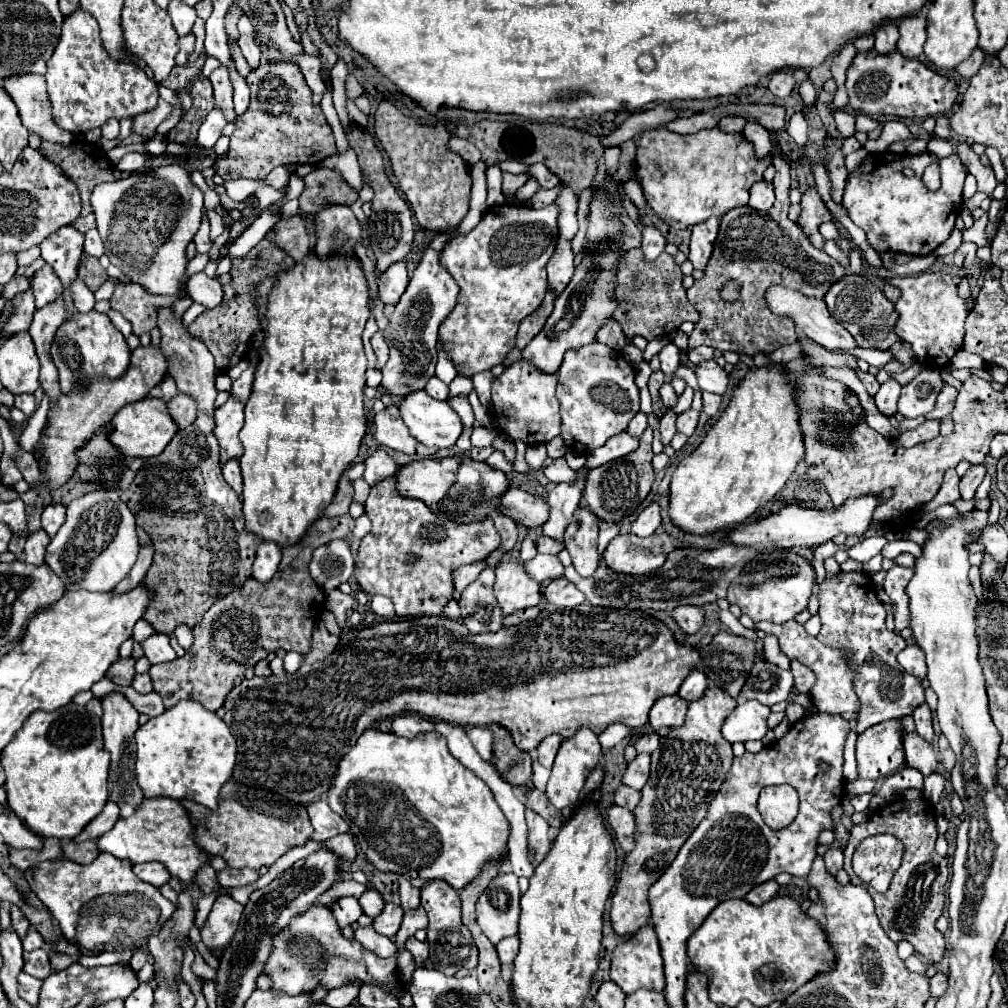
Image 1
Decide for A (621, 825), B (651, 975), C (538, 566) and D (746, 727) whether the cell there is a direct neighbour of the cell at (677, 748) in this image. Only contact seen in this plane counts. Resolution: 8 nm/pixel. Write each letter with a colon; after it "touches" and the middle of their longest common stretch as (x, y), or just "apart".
A: touches (634, 833)
B: touches (639, 928)
C: apart
D: touches (724, 721)

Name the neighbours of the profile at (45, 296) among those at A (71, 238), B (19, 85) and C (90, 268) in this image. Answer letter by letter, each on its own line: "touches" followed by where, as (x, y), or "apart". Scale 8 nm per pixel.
A: touches (57, 275)
B: apart
C: apart

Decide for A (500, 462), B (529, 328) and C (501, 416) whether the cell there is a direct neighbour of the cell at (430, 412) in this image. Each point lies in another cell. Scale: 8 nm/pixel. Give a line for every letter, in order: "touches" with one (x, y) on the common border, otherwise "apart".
A: apart
B: apart
C: apart

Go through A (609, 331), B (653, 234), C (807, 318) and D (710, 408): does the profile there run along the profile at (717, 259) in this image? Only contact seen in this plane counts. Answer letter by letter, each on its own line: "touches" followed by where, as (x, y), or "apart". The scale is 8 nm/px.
A: apart
B: apart
C: touches (784, 315)
D: apart

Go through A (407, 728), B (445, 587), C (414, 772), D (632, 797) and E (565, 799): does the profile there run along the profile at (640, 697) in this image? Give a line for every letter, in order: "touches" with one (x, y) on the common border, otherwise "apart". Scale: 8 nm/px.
A: touches (413, 712)
B: touches (423, 616)
C: touches (343, 756)
D: apart
E: touches (582, 727)

